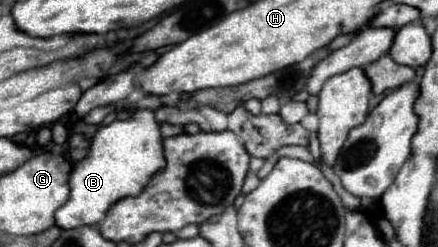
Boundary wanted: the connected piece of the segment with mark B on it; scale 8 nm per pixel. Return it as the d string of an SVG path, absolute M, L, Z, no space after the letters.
M148 109L138 111L130 119L112 121L106 127L98 127L90 141L92 147L86 159L70 173L70 199L54 213L56 227L60 229L96 225L104 219L104 213L112 203L122 197L142 193L148 177L164 165L164 155L160 153L162 135L154 113Z

